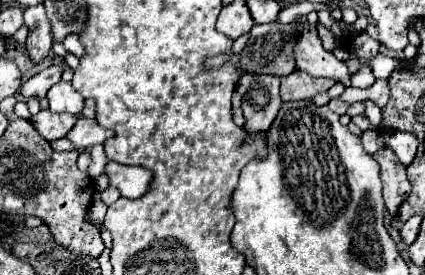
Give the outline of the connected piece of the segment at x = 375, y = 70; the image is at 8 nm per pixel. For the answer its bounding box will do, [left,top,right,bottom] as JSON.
[370,54,402,80]

